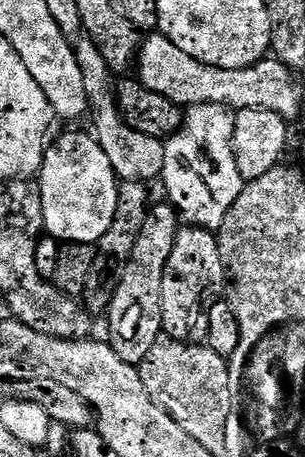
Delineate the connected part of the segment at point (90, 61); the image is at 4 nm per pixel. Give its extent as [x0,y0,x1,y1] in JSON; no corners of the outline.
[74,38,165,184]

